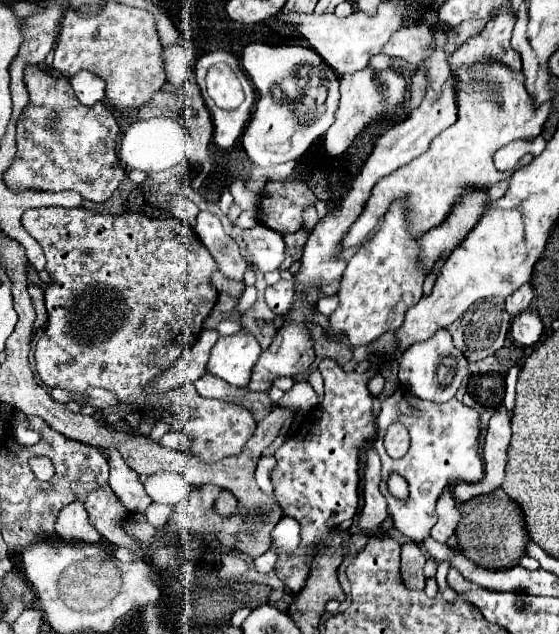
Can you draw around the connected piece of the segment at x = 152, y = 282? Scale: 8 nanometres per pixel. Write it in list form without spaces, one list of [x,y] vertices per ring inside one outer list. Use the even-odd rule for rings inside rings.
[[[83,207],[31,209],[23,215],[21,223],[43,247],[47,257],[45,269],[51,275],[51,283],[45,289],[49,321],[35,349],[35,369],[41,381],[47,387],[59,387],[65,391],[85,391],[89,387],[107,389],[119,397],[119,403],[135,407],[137,413],[151,417],[155,423],[167,423],[169,431],[185,433],[189,443],[179,445],[179,451],[189,451],[193,457],[203,457],[203,461],[239,455],[257,429],[257,421],[245,407],[219,399],[201,399],[193,385],[147,393],[157,377],[161,377],[189,347],[197,343],[203,321],[217,303],[219,293],[211,285],[211,275],[217,271],[217,263],[195,231],[173,217],[155,219],[141,213],[99,215],[85,211]],[[187,407],[197,409],[195,419],[181,415]]]

